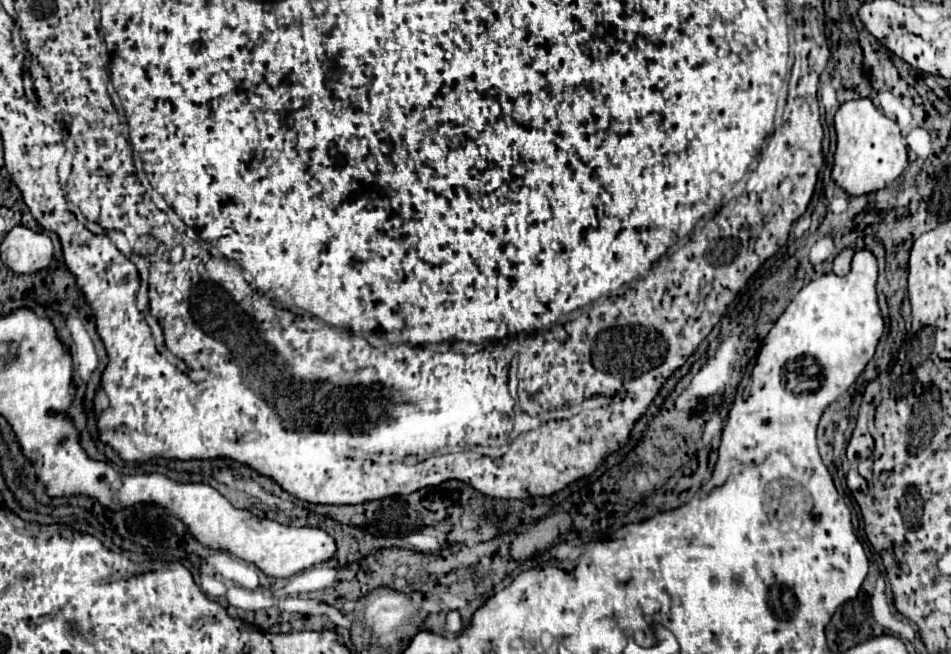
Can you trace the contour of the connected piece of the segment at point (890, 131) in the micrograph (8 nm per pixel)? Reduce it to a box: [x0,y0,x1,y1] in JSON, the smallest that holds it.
[832,98,908,196]

